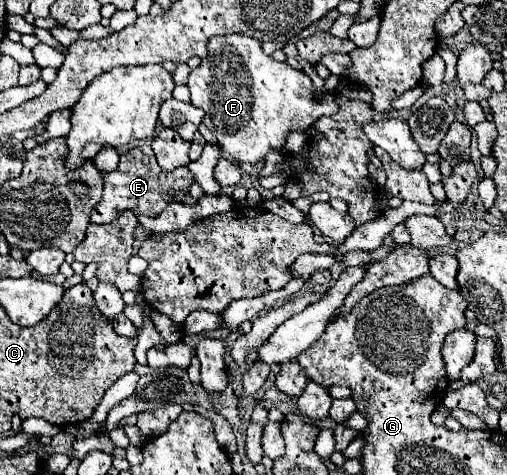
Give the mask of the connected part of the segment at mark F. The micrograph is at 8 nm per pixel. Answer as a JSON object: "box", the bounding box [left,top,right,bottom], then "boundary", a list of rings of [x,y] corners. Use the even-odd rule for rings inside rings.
{"box":[188,35,338,163],"boundary":[[[224,35],[216,37],[208,45],[210,55],[202,59],[202,65],[194,69],[188,77],[188,89],[192,93],[192,105],[204,109],[204,125],[216,135],[222,157],[228,157],[236,163],[262,163],[272,149],[282,149],[290,131],[308,131],[320,117],[334,115],[338,111],[338,101],[334,93],[322,91],[322,95],[314,93],[312,79],[298,69],[292,69],[288,63],[274,61],[264,55],[258,39],[250,39],[244,35]]]}

